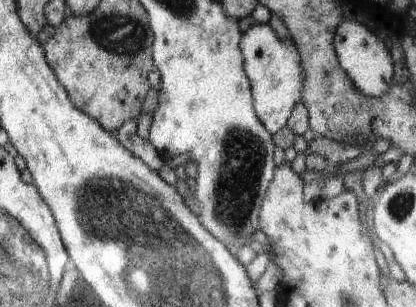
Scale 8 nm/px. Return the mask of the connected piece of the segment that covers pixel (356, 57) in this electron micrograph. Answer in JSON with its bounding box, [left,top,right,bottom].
[333,21,394,99]

